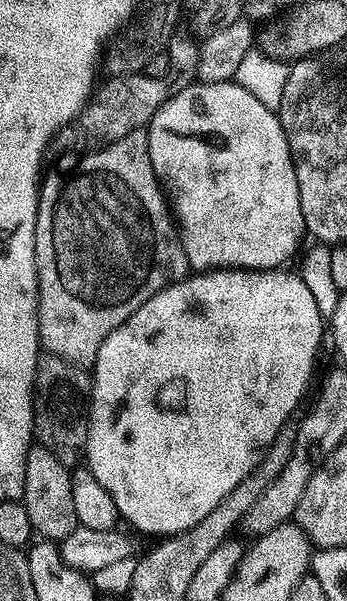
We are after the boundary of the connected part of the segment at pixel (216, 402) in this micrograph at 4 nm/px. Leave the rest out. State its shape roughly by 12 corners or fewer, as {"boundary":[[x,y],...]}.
{"boundary":[[296,272],[151,295],[91,367],[87,468],[195,527],[310,392]]}

